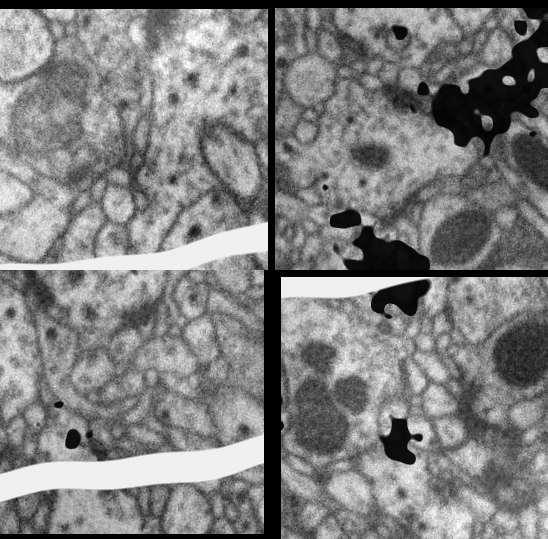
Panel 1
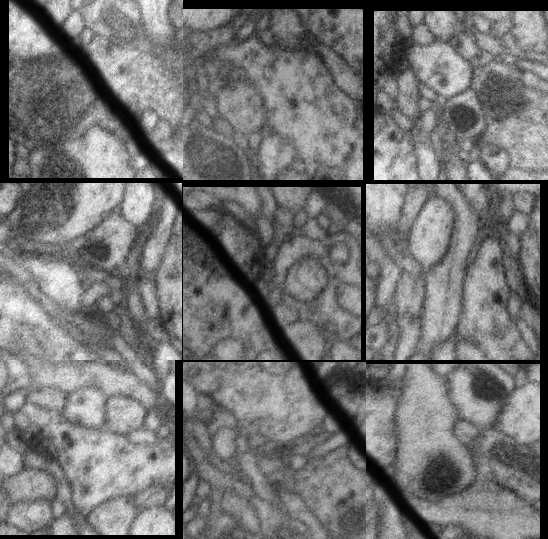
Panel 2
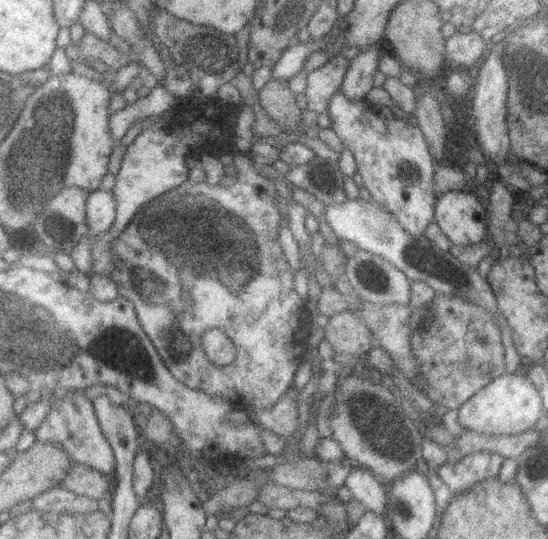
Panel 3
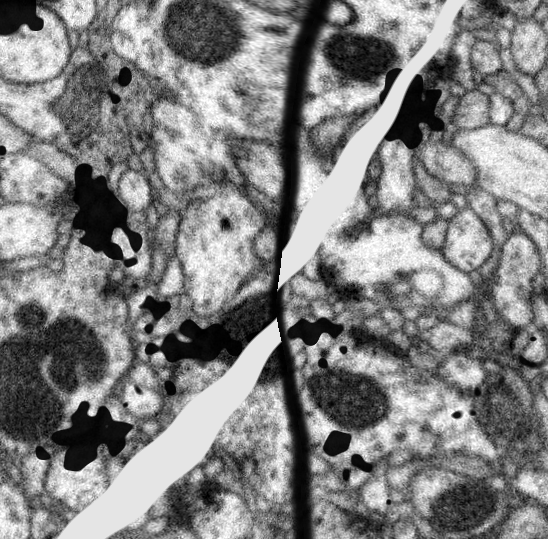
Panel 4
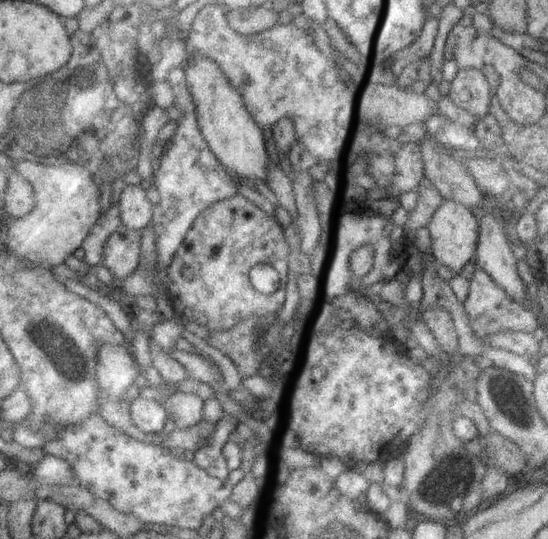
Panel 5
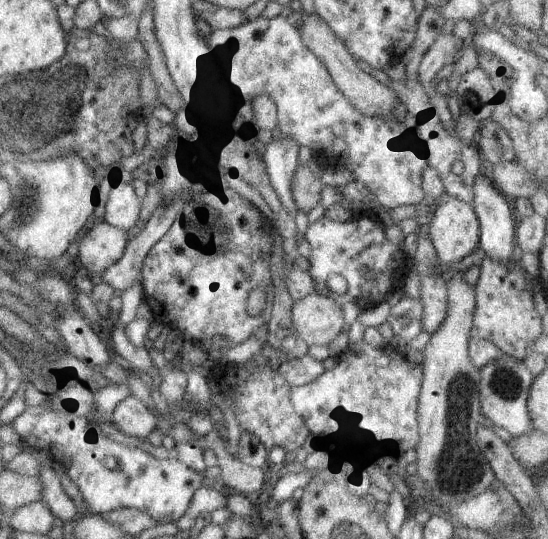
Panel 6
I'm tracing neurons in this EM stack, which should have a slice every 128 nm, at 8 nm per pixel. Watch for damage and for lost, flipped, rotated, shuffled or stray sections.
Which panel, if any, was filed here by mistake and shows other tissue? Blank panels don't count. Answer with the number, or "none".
none

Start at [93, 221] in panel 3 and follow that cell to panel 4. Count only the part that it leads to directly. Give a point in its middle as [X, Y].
[136, 190]

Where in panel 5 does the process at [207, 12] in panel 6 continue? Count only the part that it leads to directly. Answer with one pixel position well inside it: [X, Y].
[252, 21]

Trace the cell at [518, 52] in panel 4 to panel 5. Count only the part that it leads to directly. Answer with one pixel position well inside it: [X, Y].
[508, 9]

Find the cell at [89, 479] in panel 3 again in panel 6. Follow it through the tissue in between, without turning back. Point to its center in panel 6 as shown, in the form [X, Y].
[14, 491]

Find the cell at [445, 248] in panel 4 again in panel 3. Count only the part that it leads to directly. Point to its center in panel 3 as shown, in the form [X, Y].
[460, 216]

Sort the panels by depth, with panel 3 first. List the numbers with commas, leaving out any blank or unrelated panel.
3, 2, 6, 5, 1, 4

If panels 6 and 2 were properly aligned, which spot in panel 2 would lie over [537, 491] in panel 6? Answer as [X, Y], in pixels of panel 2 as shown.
[528, 493]

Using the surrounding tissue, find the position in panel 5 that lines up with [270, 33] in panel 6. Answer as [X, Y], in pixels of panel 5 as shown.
[281, 36]

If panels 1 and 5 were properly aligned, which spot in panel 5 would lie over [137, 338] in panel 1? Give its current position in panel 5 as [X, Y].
[411, 86]

